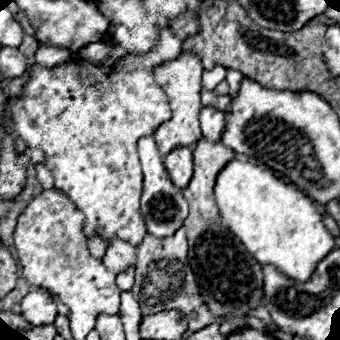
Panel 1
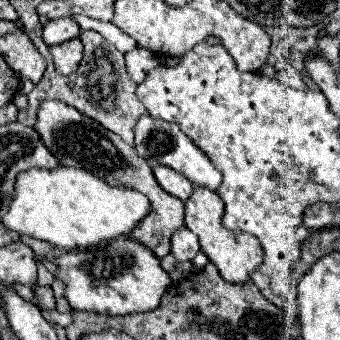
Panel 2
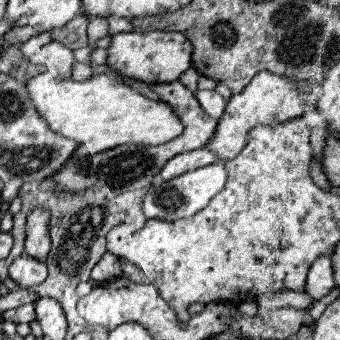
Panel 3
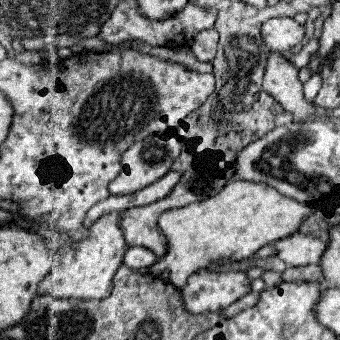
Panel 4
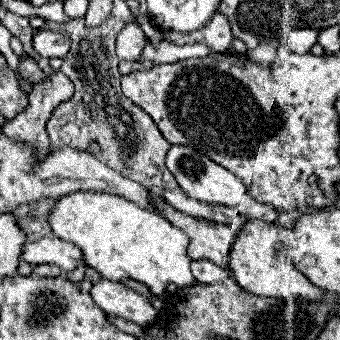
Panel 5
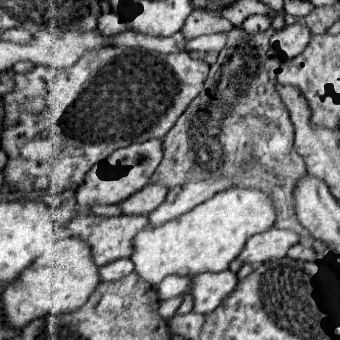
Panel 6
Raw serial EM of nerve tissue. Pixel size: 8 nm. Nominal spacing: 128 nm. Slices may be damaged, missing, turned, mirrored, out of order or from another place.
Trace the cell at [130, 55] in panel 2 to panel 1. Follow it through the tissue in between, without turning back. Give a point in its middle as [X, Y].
[121, 256]

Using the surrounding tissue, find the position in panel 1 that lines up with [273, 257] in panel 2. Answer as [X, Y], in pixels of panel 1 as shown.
[151, 37]

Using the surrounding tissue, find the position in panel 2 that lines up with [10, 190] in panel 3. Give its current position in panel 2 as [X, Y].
[24, 110]

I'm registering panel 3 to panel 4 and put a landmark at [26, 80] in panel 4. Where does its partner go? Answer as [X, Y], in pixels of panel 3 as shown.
[292, 296]

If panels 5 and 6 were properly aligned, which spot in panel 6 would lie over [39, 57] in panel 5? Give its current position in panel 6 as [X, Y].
[298, 50]

